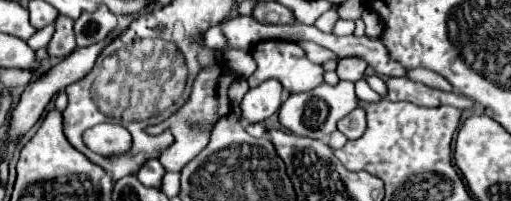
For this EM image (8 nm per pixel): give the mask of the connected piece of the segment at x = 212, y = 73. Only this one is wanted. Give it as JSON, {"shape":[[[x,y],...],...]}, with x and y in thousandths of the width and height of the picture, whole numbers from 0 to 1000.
{"shape":[[[425,318],[417,338],[393,348],[393,368],[386,378],[386,398],[378,418],[378,458],[374,458],[374,488],[366,498],[366,517],[346,567],[339,567],[331,597],[292,637],[292,667],[315,667],[323,647],[335,647],[335,667],[342,677],[339,726],[331,726],[311,786],[315,816],[331,856],[354,856],[354,836],[366,806],[374,806],[405,726],[409,667],[413,667],[421,607],[429,587],[436,587],[440,567],[448,567],[448,547],[452,547],[448,488],[444,488],[448,428],[452,428],[452,338],[444,338],[440,318]]]}

